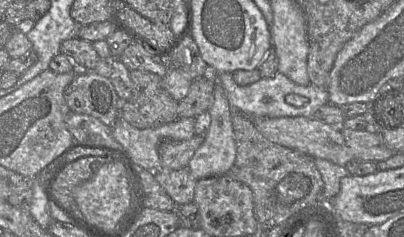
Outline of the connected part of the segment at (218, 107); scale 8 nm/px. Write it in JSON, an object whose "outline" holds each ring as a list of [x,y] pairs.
{"outline":[[[216,82],[213,104],[208,111],[211,119],[210,126],[203,143],[187,165],[187,169],[196,180],[225,175],[233,166],[237,150],[232,125],[232,111],[233,109],[226,98],[224,89]]]}

